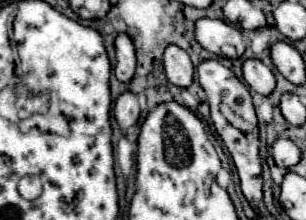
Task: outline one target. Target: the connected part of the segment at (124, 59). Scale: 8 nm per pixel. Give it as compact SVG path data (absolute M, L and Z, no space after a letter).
M120 32L114 40L114 48L116 48L116 66L114 66L114 74L120 82L128 82L134 76L136 70L136 56L134 56L134 44L132 40Z

